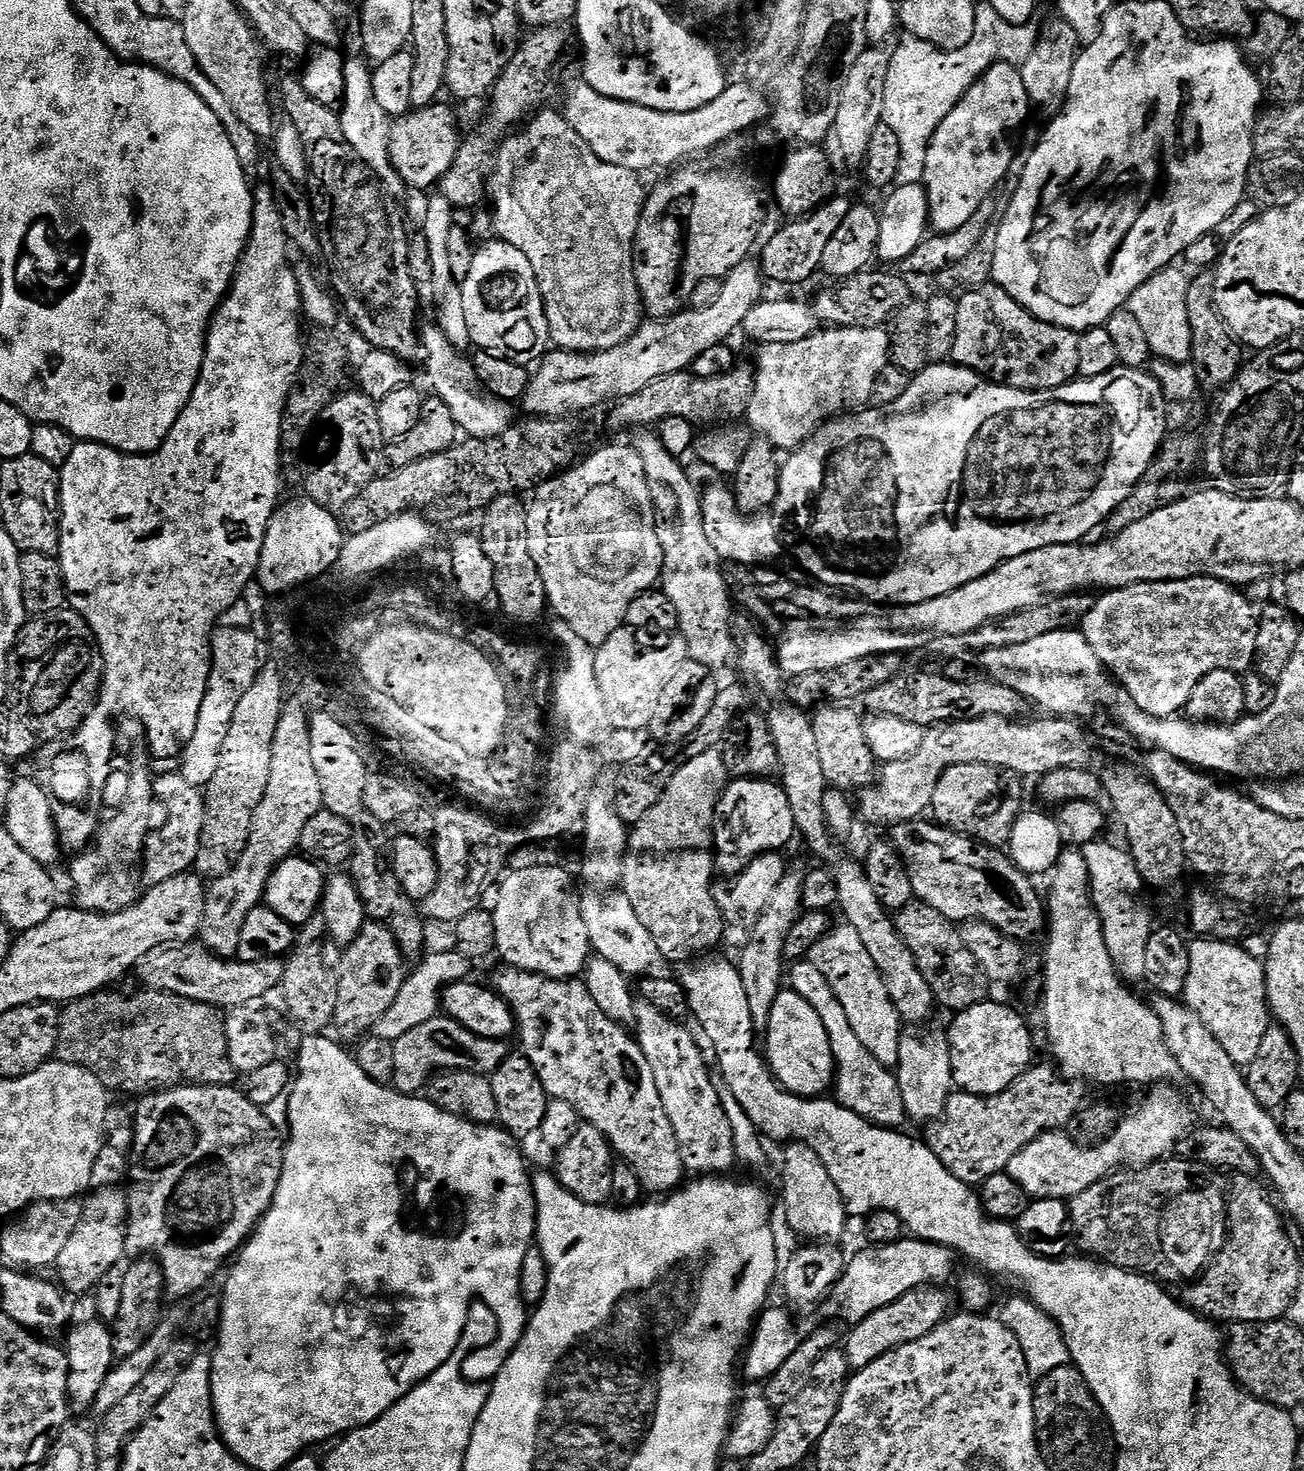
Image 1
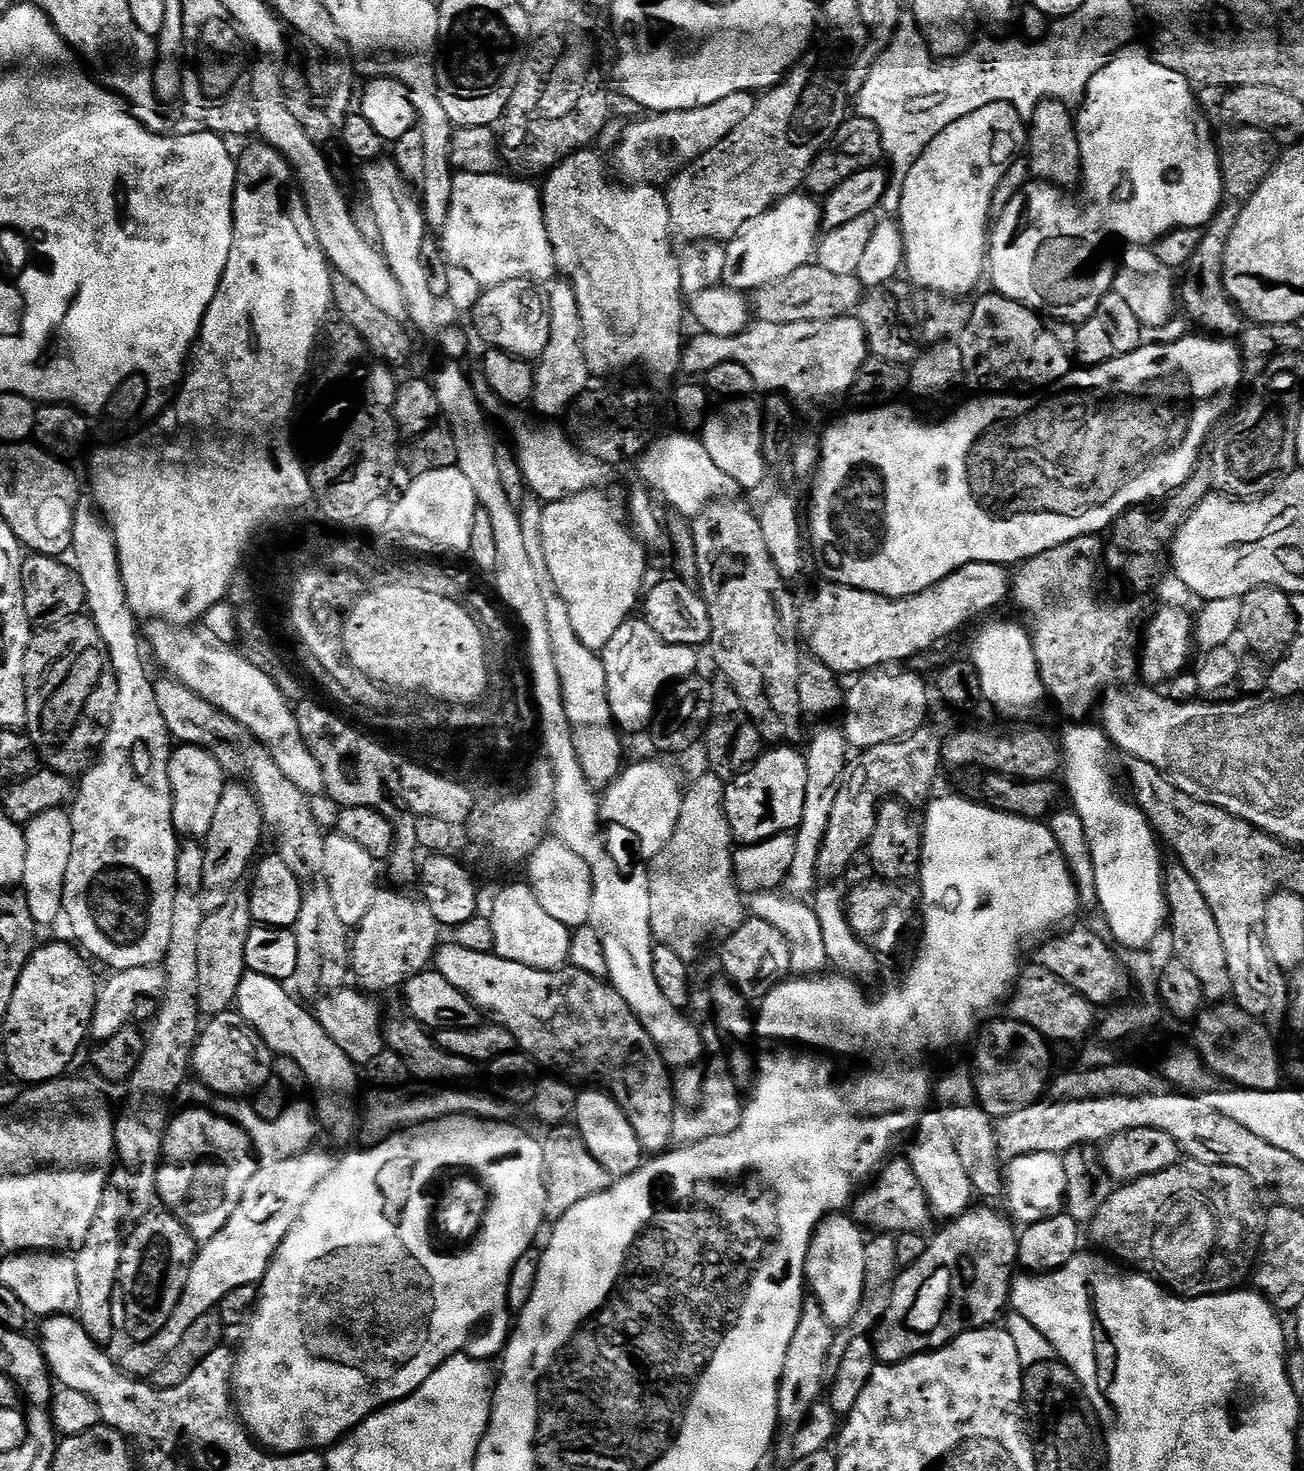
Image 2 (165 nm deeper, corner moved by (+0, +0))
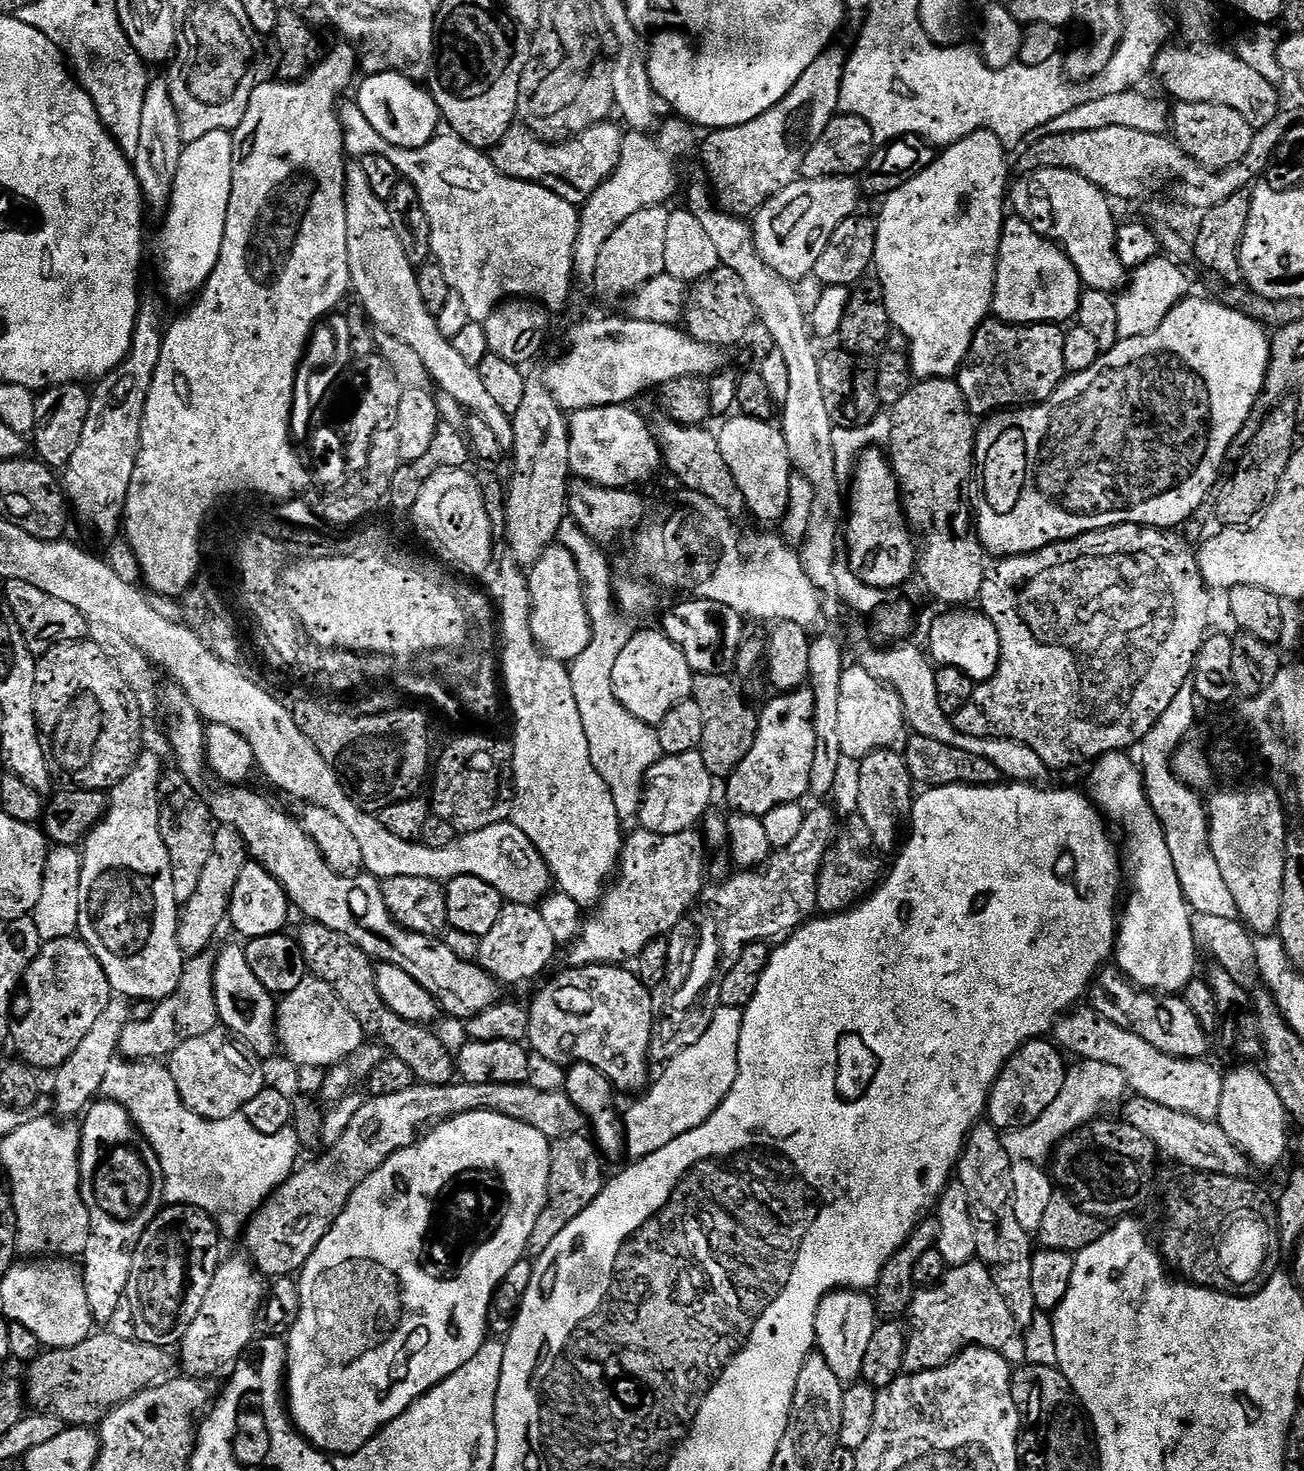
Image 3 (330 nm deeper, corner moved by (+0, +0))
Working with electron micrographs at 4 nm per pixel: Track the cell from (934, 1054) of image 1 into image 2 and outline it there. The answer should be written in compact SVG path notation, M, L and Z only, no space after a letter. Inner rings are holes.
M938 1110L925 1111L914 1129L916 1141L912 1144L912 1154L907 1155L907 1161L912 1165L912 1173L918 1178L922 1190L926 1194L929 1213L942 1220L951 1222L957 1220L963 1212L967 1212L974 1204L974 1193L970 1174L962 1170L962 1162L958 1159L958 1150L950 1134L946 1131L946 1125L942 1114Z

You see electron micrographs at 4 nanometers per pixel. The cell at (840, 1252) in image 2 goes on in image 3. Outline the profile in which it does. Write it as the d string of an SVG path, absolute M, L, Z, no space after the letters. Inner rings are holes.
M837 1290L820 1299L818 1314L814 1318L815 1347L824 1355L826 1366L830 1366L834 1378L838 1378L841 1384L851 1386L861 1379L862 1361L866 1358L866 1349L870 1347L870 1338L874 1338L877 1323L876 1301L867 1291Z

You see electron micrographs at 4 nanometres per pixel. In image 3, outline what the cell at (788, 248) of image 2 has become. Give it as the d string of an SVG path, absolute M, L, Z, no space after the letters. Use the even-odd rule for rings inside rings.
M826 176L823 180L795 180L786 190L765 202L754 216L756 245L762 258L782 278L801 282L816 270L822 250L834 238L834 230L846 218L857 215L862 188L855 179L847 176Z

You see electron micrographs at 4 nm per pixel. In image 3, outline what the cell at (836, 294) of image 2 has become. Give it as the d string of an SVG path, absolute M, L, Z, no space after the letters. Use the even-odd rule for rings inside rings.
M723 266L718 267L710 275L702 277L691 285L688 293L688 307L684 309L683 323L686 325L688 335L698 342L715 344L721 349L728 350L731 344L738 343L751 330L752 323L755 325L757 320L754 302L746 292L746 285L742 282L742 278L738 278L734 270Z

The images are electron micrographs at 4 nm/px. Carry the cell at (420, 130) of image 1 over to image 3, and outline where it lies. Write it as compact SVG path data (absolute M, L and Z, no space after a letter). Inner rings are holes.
M517 122L504 135L502 142L491 149L492 164L510 178L541 184L566 202L582 206L598 190L598 186L612 176L620 161L625 133L612 123L590 126L565 144L547 144L535 135L531 127Z

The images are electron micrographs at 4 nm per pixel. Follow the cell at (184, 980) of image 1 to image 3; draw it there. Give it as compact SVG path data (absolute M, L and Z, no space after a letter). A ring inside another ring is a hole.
M111 999L105 1010L99 1015L98 1022L95 1022L86 1038L83 1038L78 1048L74 1050L74 1054L67 1058L60 1068L55 1069L54 1112L57 1117L79 1117L101 1095L100 1087L106 1080L106 1070L118 1056L122 1030L130 1023L127 1006L129 1007L123 999Z

